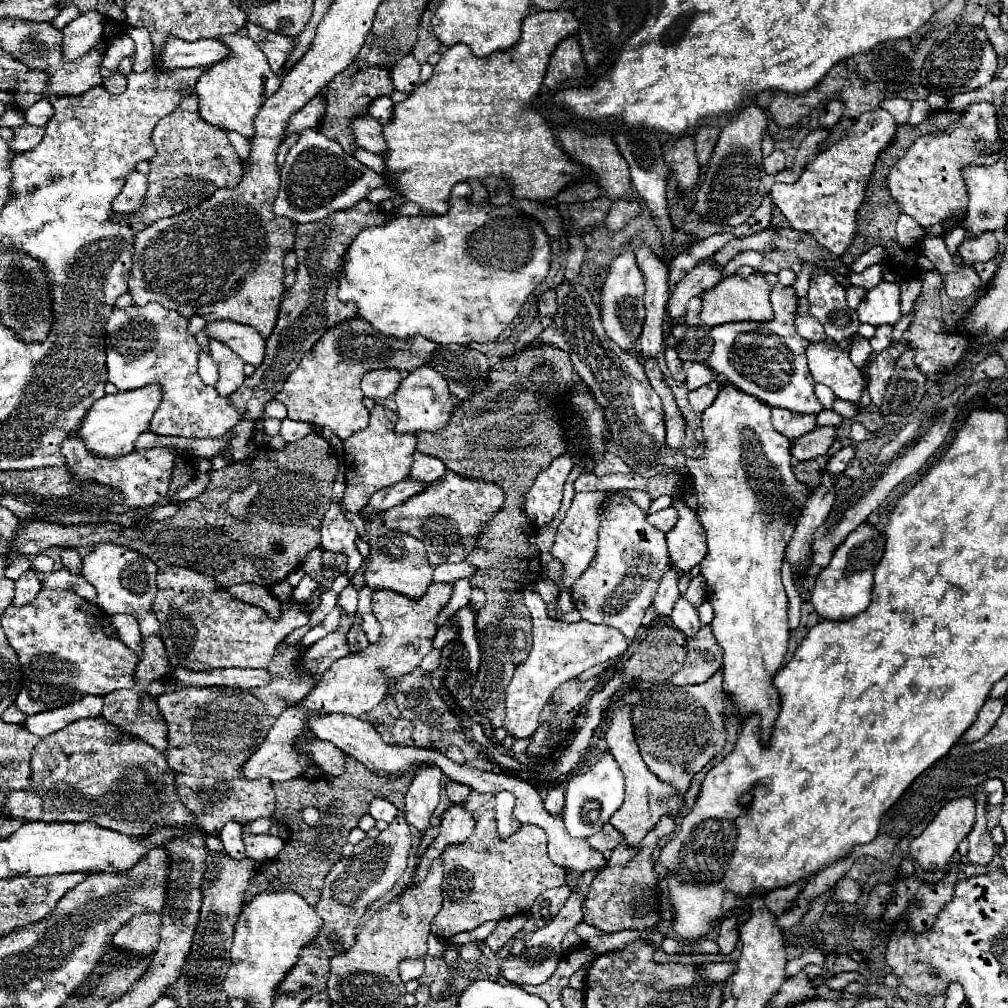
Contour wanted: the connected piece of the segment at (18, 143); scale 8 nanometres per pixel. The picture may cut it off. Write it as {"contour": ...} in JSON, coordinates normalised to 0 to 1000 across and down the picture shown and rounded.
{"contour":[[[22,124],[22,126],[16,126],[14,132],[16,132],[16,136],[10,146],[14,152],[22,152],[22,150],[30,150],[32,146],[36,146],[40,142],[40,138],[44,136],[44,126]]]}

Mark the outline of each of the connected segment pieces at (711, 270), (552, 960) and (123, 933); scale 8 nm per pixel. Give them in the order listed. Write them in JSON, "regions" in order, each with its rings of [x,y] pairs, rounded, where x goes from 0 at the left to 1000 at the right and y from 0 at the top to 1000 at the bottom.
{"regions":[[[[706,259],[692,261],[681,275],[671,283],[665,299],[663,299],[663,311],[667,316],[681,313],[681,303],[687,295],[694,293],[696,289],[708,285],[718,273],[716,265],[710,265]]],[[[565,886],[562,898],[556,902],[556,906],[538,922],[532,922],[526,932],[522,934],[522,943],[518,947],[504,947],[496,953],[498,967],[510,975],[510,977],[536,977],[542,975],[548,969],[548,963],[552,963],[558,947],[558,930],[562,924],[569,922],[577,914],[577,890],[573,886]]],[[[141,906],[131,910],[123,920],[119,920],[111,932],[111,938],[119,939],[119,943],[127,943],[131,947],[139,947],[145,951],[155,945],[159,934],[159,908]]]]}

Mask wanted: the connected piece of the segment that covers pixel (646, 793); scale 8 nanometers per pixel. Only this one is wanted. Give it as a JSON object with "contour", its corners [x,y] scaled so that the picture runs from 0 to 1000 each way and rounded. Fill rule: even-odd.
{"contour":[[[625,699],[609,703],[605,721],[601,725],[601,735],[603,735],[605,747],[613,755],[613,759],[619,767],[619,773],[621,773],[621,793],[619,793],[617,801],[605,811],[605,816],[619,828],[621,838],[629,840],[653,816],[655,809],[659,809],[659,807],[661,809],[665,809],[665,807],[671,809],[677,803],[677,791],[671,789],[665,779],[659,779],[657,775],[653,775],[653,771],[647,769],[645,763],[641,761],[641,757],[637,755],[633,739],[631,739],[631,731],[629,731]]]}

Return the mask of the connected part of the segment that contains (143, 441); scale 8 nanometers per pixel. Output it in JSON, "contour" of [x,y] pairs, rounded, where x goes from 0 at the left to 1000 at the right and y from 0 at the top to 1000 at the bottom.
{"contour":[[[145,428],[145,430],[141,430],[141,432],[137,434],[133,447],[143,447],[149,446],[151,443],[161,443],[161,441],[157,439],[157,436],[161,436],[161,432],[155,432],[155,430],[151,430],[151,428]]]}

